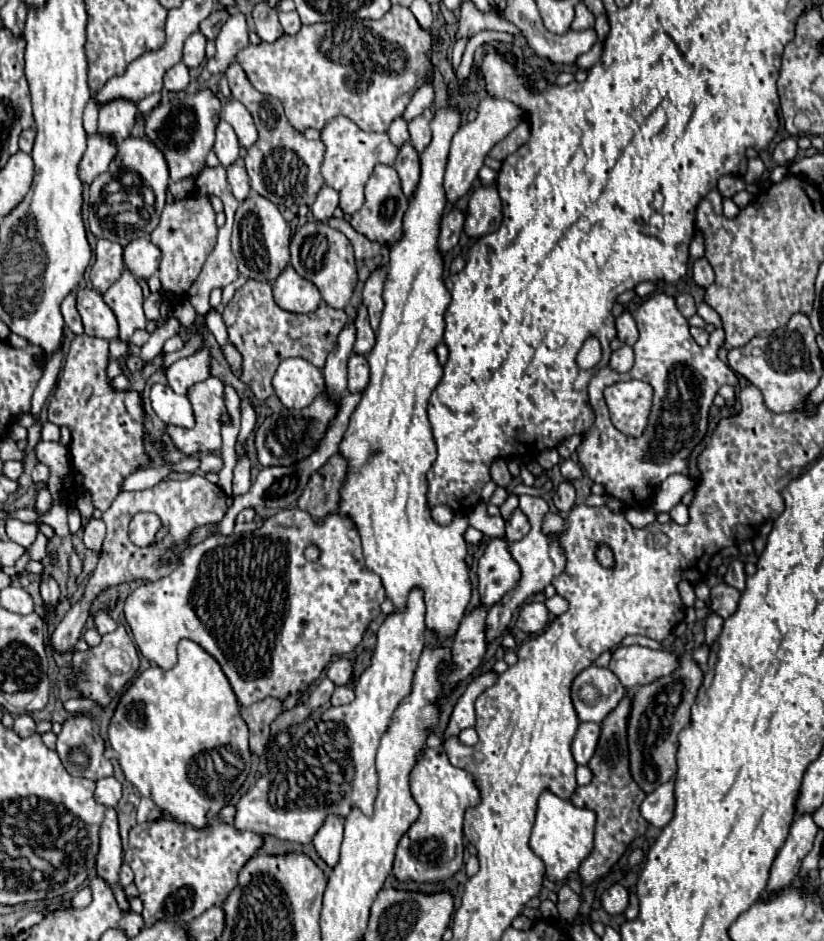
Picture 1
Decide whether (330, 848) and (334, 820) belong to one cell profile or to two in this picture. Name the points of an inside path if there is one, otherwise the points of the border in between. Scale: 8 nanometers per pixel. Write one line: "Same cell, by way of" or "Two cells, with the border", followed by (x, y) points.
Same cell, by way of (337, 830)

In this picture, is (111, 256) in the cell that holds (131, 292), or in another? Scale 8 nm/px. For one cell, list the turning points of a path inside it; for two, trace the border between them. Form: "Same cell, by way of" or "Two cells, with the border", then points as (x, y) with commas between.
Two cells, with the border (102, 294), (104, 293), (104, 291), (106, 291), (106, 289), (109, 289), (121, 277), (122, 271), (125, 268)

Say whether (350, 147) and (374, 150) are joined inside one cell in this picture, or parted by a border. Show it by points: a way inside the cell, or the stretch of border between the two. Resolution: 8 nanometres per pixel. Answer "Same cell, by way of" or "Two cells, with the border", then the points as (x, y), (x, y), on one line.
Same cell, by way of (362, 150)

